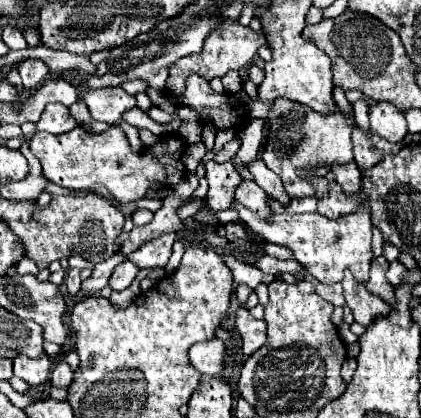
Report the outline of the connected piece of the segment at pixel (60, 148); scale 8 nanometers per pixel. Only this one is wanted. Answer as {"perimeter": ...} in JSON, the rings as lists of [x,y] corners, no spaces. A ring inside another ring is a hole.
{"perimeter":[[[110,126],[104,133],[90,133],[82,127],[76,127],[64,135],[48,135],[38,131],[32,137],[30,151],[40,159],[44,177],[52,183],[68,189],[88,189],[96,183],[102,183],[120,203],[142,199],[148,185],[154,185],[154,181],[164,187],[174,187],[184,175],[176,173],[184,171],[184,165],[176,159],[176,155],[184,151],[184,145],[178,137],[164,137],[146,149],[144,155],[140,155],[130,149],[127,136],[119,126]]]}

